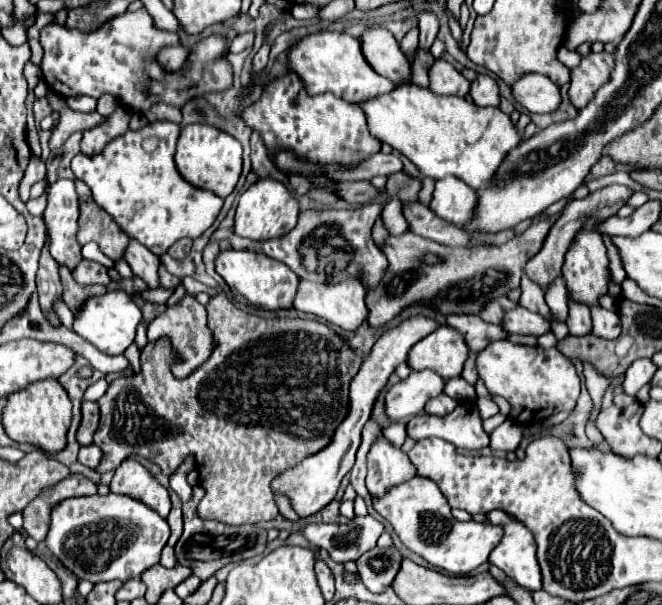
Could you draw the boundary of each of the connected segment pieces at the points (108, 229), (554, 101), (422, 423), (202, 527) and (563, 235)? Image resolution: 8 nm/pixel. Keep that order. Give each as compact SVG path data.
M75 181L77 185L77 195L79 195L79 233L77 239L81 245L95 241L101 251L113 259L119 261L125 255L125 249L129 245L129 237L119 231L117 223L113 223L113 219L109 219L109 215L105 215L105 211L101 211L101 207L97 207L97 203L93 203L93 197L89 195L89 187L85 187L85 183Z
M539 73L523 75L513 85L513 97L531 113L553 113L561 105L559 87Z
M459 401L455 411L443 417L417 415L409 419L407 435L415 441L441 437L457 449L483 449L489 445L489 435L483 431L483 419L479 417L475 401Z
M201 485L193 487L193 497L183 505L185 529L175 545L175 555L179 565L189 567L201 581L213 577L227 563L239 563L251 557L261 557L267 547L267 529L263 527L233 527L217 519L201 519L197 515L197 505L203 499L205 489Z
M609 185L609 187L603 187L603 189L595 191L595 193L589 193L589 197L585 197L585 199L579 199L579 201L569 203L569 205L565 207L565 211L563 211L563 213L557 217L557 221L553 223L553 227L551 227L551 231L549 231L549 235L547 235L543 247L541 247L541 251L539 251L533 259L529 259L529 263L527 263L527 267L525 267L527 277L529 277L531 281L535 281L539 287L547 289L549 283L551 283L553 279L557 279L557 275L561 275L561 267L563 267L565 253L567 253L567 249L569 249L573 237L577 235L577 231L581 231L581 227L585 225L585 221L587 221L587 219L595 219L595 221L601 223L601 221L613 217L613 215L627 203L627 199L629 199L631 195L633 195L633 189L629 189L629 187L625 187L625 185Z

